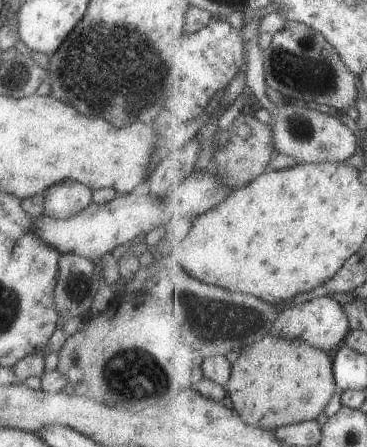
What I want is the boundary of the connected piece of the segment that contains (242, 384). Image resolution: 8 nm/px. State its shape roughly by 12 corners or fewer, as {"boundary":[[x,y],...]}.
{"boundary":[[269,334],[244,347],[234,411],[277,431],[319,419],[334,359]]}

